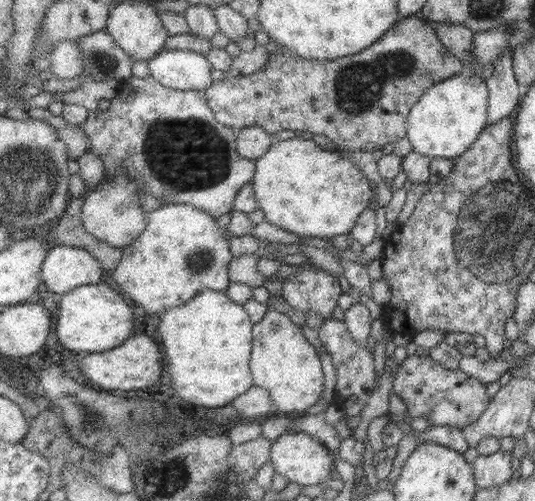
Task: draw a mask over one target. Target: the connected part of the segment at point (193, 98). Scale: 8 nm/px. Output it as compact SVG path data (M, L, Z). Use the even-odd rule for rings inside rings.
M134 75L133 77L123 79L117 97L111 102L110 108L107 110L101 111L97 109L96 111L90 112L89 118L83 126L87 137L91 138L92 141L91 150L88 150L88 152L100 158L104 166L104 178L113 179L118 174L124 175L125 172L129 172L134 177L134 180L141 185L141 189L145 191L145 194L152 195L165 203L193 204L195 207L211 214L211 217L214 218L231 211L234 205L235 194L239 191L240 187L243 187L254 176L254 161L238 155L236 151L235 130L231 127L221 125L214 118L214 114L211 112L209 102L206 100L206 95L203 91L169 89L169 87L161 85L161 82L157 81L152 75L146 78Z

